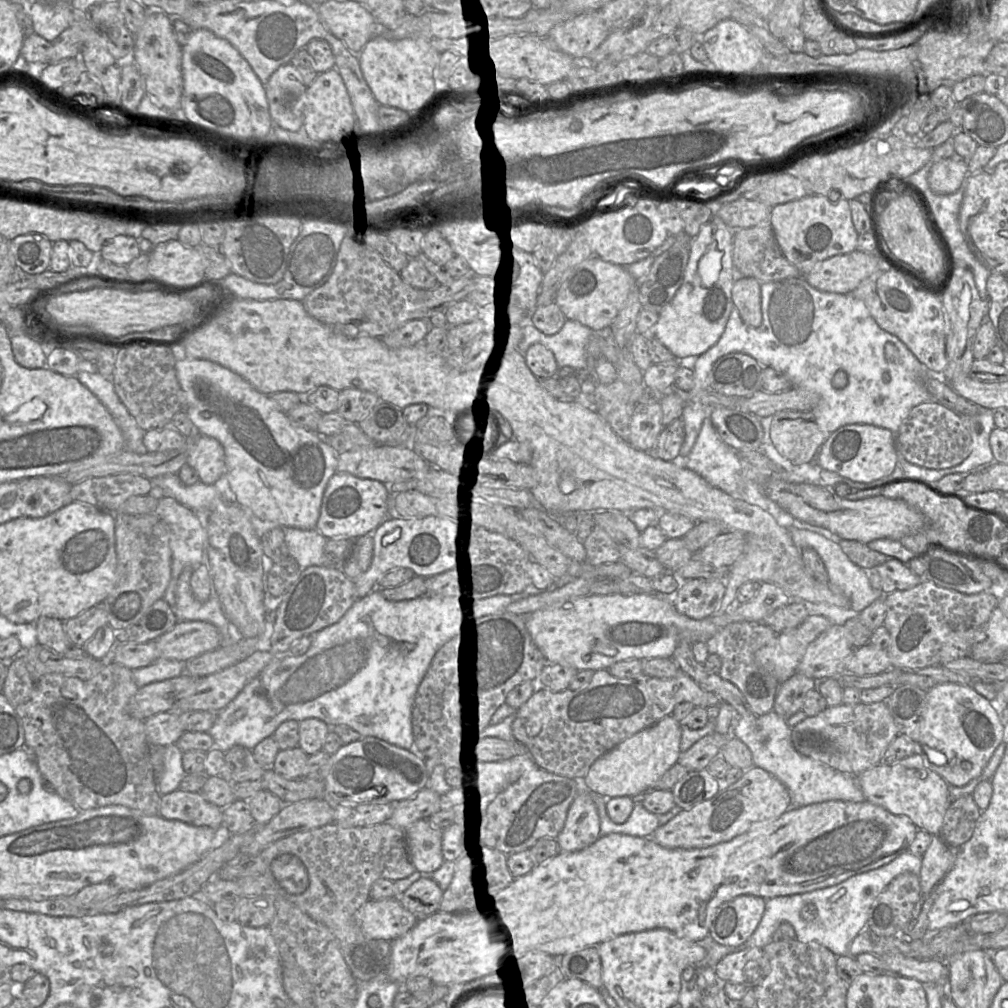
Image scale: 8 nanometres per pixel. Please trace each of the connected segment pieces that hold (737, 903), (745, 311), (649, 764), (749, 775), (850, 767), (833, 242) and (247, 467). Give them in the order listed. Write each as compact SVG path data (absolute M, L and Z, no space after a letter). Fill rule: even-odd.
M740 895L716 908L709 927L709 936L717 943L738 947L753 934L765 911L766 899Z
M737 276L732 287L732 301L745 324L754 328L762 324L761 283L752 277Z
M672 714L665 716L599 757L584 777L586 785L605 798L635 797L655 789L663 774L678 761L681 736L682 723Z
M752 765L752 767L745 770L744 775L739 780L731 785L725 784L723 779L721 790L717 795L702 801L690 810L681 810L666 824L660 825L650 838L665 848L706 848L729 841L746 832L753 823L779 817L790 808L791 796L785 785L766 770Z
M884 701L827 706L815 716L807 717L792 728L791 740L795 750L818 760L844 774L859 775L879 764L890 743L899 735L894 719Z
M808 195L799 200L779 204L771 209L770 225L784 257L801 275L830 257L856 250L858 233L853 225L849 201L831 201L822 195Z
M179 357L176 376L184 393L185 411L198 434L218 440L224 449L225 476L237 503L263 521L279 526L315 529L328 480L337 472L337 453L317 432L293 423L270 398L240 375L215 362Z

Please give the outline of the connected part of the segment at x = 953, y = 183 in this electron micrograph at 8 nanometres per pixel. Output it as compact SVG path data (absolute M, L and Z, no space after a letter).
M958 155L934 163L928 174L928 184L937 194L948 195L960 189L968 176L967 161Z

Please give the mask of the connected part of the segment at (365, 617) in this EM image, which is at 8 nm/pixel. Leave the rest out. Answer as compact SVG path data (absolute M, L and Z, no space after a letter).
M533 585L528 586L523 592L515 594L507 594L504 596L498 596L481 600L453 600L447 598L440 598L437 596L424 595L418 598L401 600L401 601L389 601L381 594L378 589L374 589L372 592L362 598L358 598L353 605L347 610L347 612L334 624L329 625L318 632L310 635L312 637L311 645L308 650L299 656L285 655L275 656L271 662L269 662L265 668L260 672L258 676L252 679L241 692L222 710L217 712L217 718L213 726L207 732L214 741L214 747L227 752L233 746L243 746L252 750L258 743L267 737L272 737L277 727L288 720L295 720L300 722L308 718L315 718L323 721L328 726L343 725L347 726L362 737L372 736L386 741L390 744L410 750L413 744L413 731L412 731L412 707L417 693L417 689L425 676L427 669L433 659L433 656L437 650L456 632L465 628L466 626L475 623L479 620L501 614L505 612L505 609L511 603L514 603L520 599L534 595L541 592Z

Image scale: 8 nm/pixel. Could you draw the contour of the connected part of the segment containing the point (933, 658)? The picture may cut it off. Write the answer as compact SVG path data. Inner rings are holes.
M922 580L917 586L885 595L886 615L884 626L889 631L891 643L887 649L892 667L901 670L942 665L946 662L970 657L972 647L986 638L986 624L992 611L998 607L998 592L984 591L964 594L937 586L932 581Z

